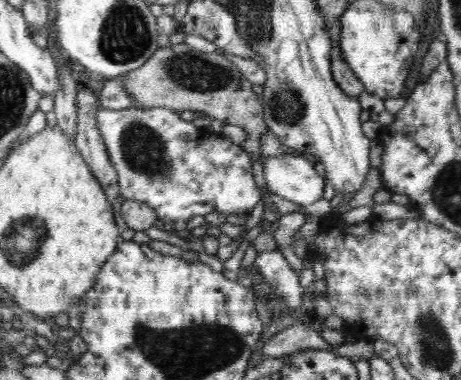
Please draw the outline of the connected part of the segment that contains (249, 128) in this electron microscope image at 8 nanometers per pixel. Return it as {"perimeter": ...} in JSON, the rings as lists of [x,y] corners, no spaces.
{"perimeter":[[[185,43],[171,44],[156,49],[156,53],[142,67],[114,80],[123,83],[125,91],[134,100],[134,107],[169,107],[179,113],[186,109],[203,111],[211,119],[242,127],[246,138],[241,148],[250,156],[252,163],[262,158],[260,135],[269,130],[264,119],[263,105],[253,91],[253,84],[225,54],[204,53]]]}

